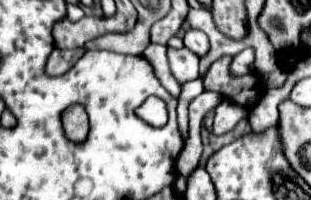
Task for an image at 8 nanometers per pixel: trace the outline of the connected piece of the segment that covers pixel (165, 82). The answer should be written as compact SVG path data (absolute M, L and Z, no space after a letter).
M151 43L145 51L143 51L143 57L147 57L155 69L155 75L159 77L161 85L175 93L175 97L179 97L179 89L181 85L175 81L175 77L171 75L169 71L169 61L167 61L167 45L159 45L159 43Z

